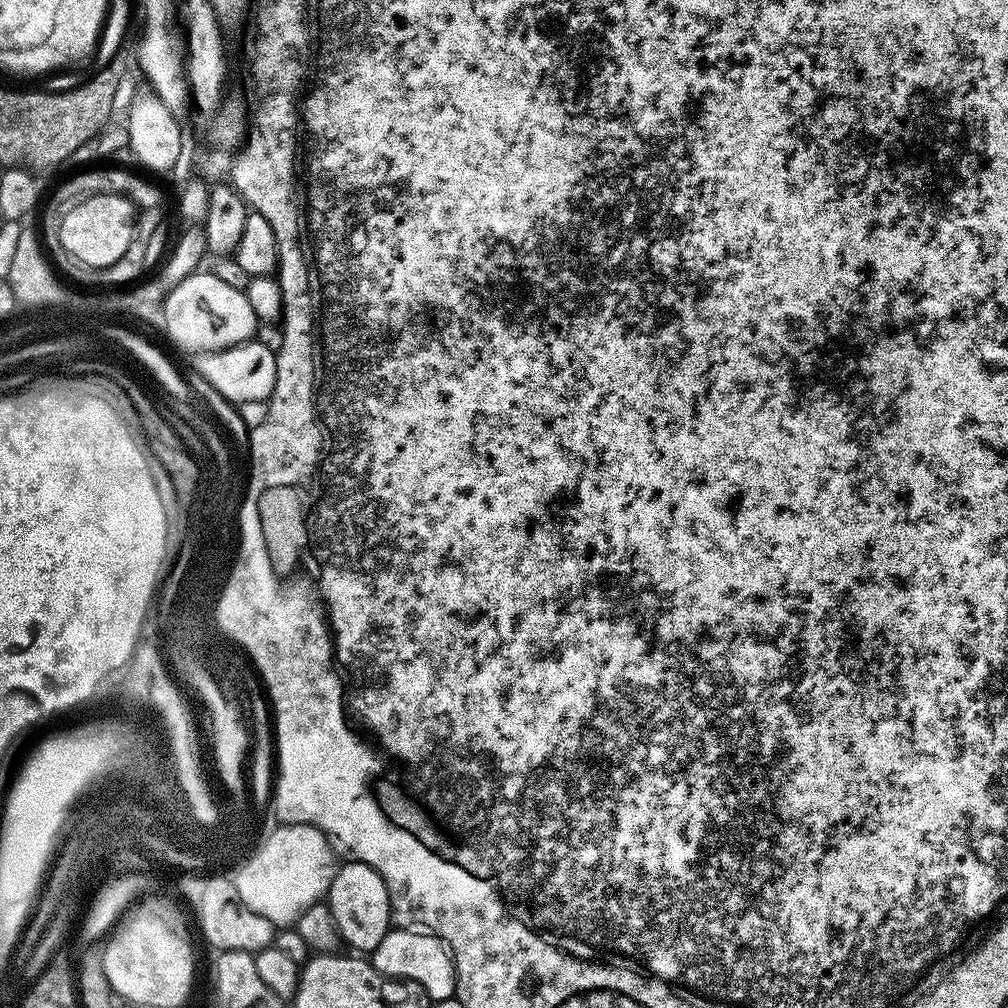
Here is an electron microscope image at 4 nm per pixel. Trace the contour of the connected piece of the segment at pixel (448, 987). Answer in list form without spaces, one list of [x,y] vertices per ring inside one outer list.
[[[393,927],[370,954],[370,963],[382,976],[393,980],[413,980],[424,988],[429,1001],[450,1000],[456,994],[456,965],[445,945],[424,930]]]

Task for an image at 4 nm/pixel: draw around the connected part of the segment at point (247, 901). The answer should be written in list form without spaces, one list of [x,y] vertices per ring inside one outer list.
[[[285,824],[276,826],[276,829],[264,840],[260,849],[257,847],[235,869],[234,883],[240,900],[254,914],[262,914],[273,926],[295,925],[297,917],[309,908],[311,904],[319,904],[328,895],[328,888],[336,877],[338,857],[328,844],[328,837],[319,828],[311,824]]]

